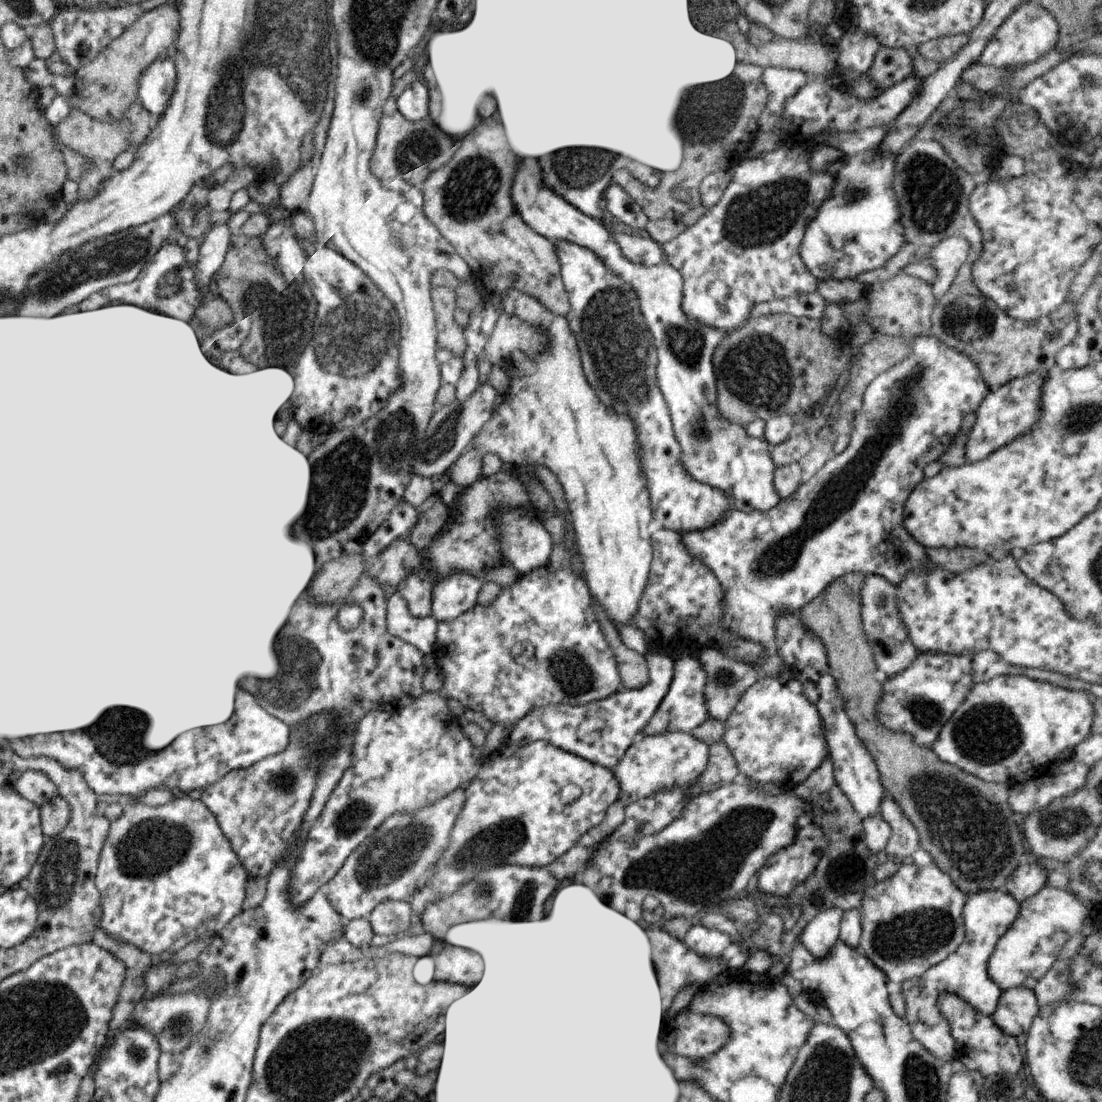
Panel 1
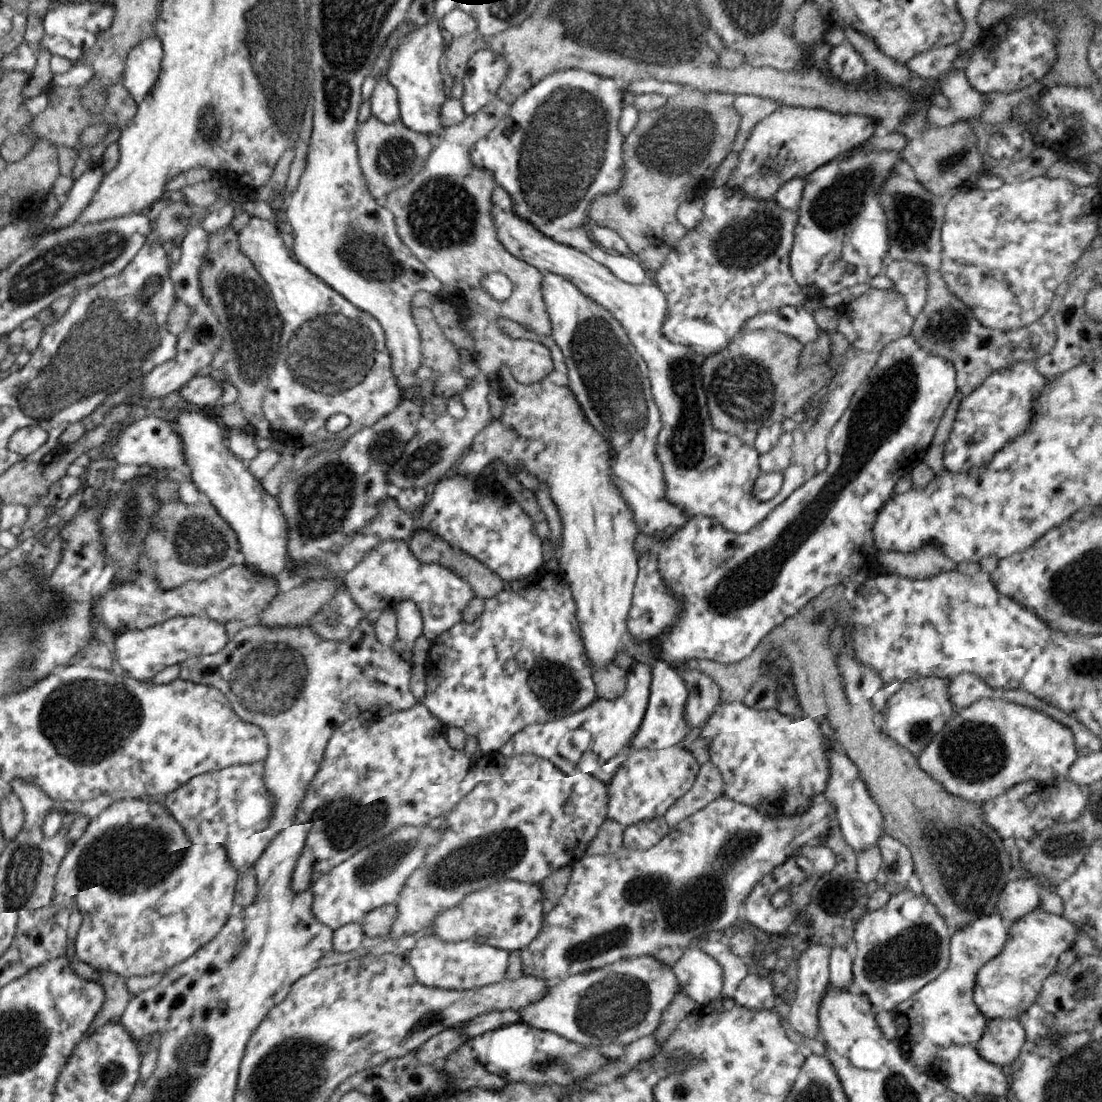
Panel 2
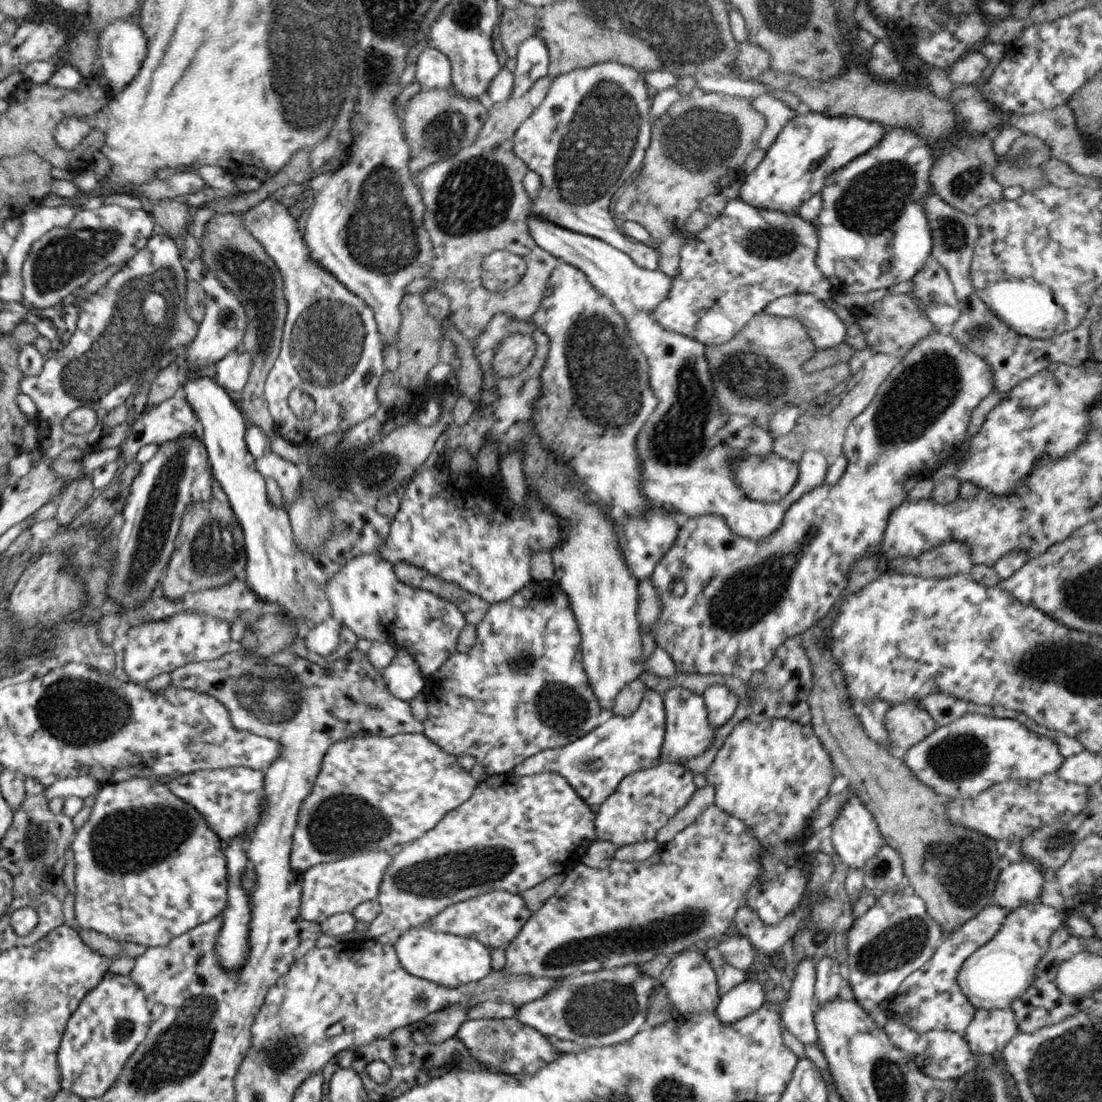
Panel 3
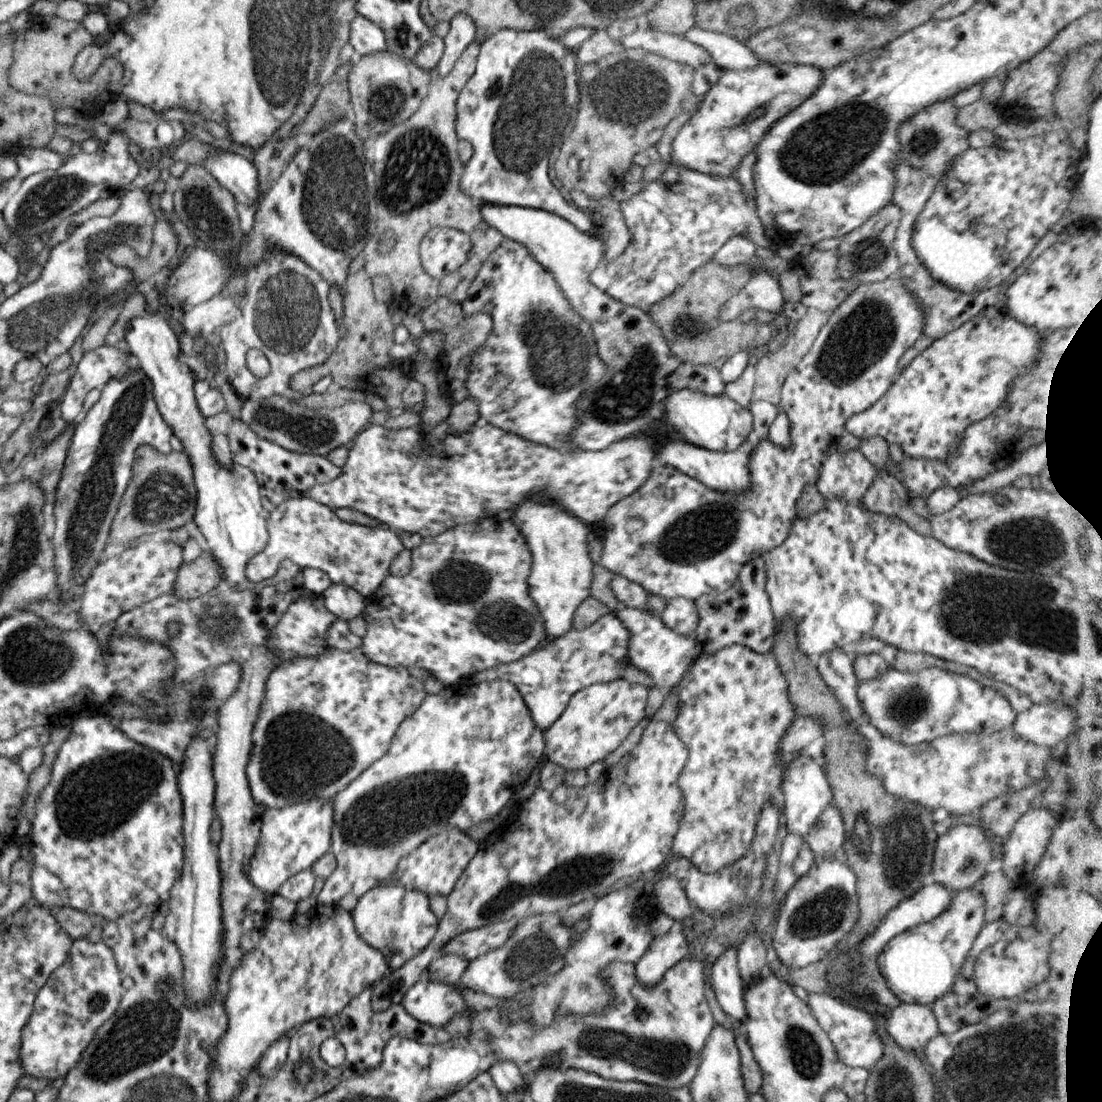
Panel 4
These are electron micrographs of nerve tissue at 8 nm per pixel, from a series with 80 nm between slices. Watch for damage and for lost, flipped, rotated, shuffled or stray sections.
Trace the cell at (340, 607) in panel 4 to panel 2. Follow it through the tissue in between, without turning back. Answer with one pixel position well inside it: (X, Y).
(409, 622)

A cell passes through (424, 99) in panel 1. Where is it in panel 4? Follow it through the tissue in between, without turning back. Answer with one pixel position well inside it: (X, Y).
(366, 38)

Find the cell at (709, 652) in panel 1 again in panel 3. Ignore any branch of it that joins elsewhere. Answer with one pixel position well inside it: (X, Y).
(720, 703)

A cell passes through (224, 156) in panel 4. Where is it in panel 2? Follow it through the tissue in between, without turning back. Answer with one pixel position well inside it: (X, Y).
(333, 363)

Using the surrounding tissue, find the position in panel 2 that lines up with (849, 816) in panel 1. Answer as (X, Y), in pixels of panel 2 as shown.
(839, 837)

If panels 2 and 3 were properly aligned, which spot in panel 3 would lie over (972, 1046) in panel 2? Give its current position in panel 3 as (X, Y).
(965, 1029)

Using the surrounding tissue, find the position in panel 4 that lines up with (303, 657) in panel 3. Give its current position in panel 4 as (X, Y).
(249, 583)

